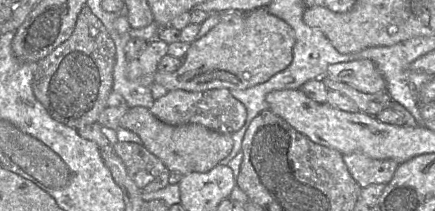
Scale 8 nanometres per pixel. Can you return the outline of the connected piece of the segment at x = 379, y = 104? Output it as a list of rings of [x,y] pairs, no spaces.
[[[324,76],[322,81],[328,90],[335,90],[347,96],[355,102],[360,111],[371,116],[376,116],[382,110],[389,108],[392,102],[388,92],[363,93],[346,83],[333,80],[327,76]]]

